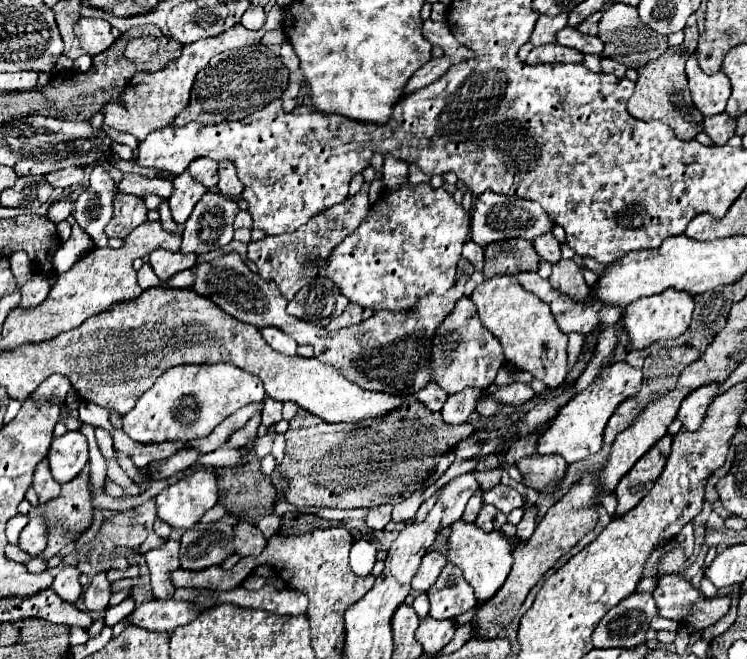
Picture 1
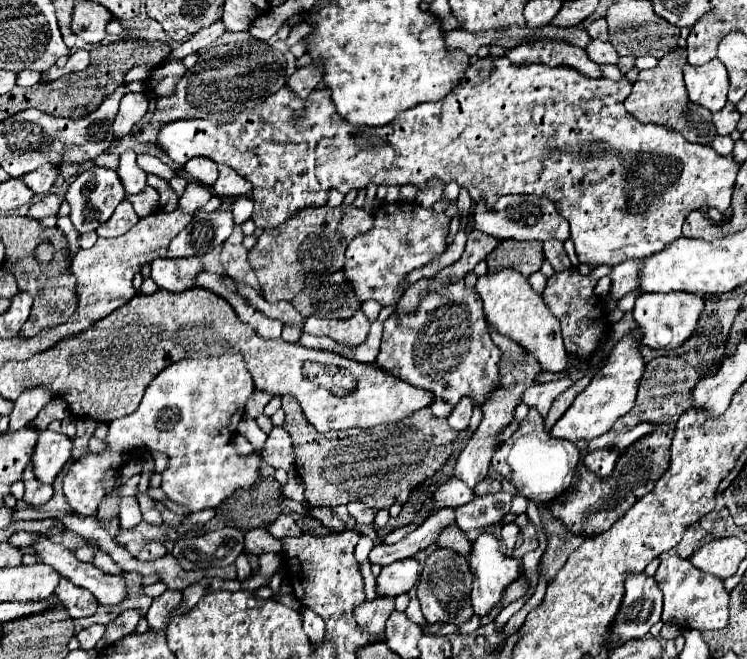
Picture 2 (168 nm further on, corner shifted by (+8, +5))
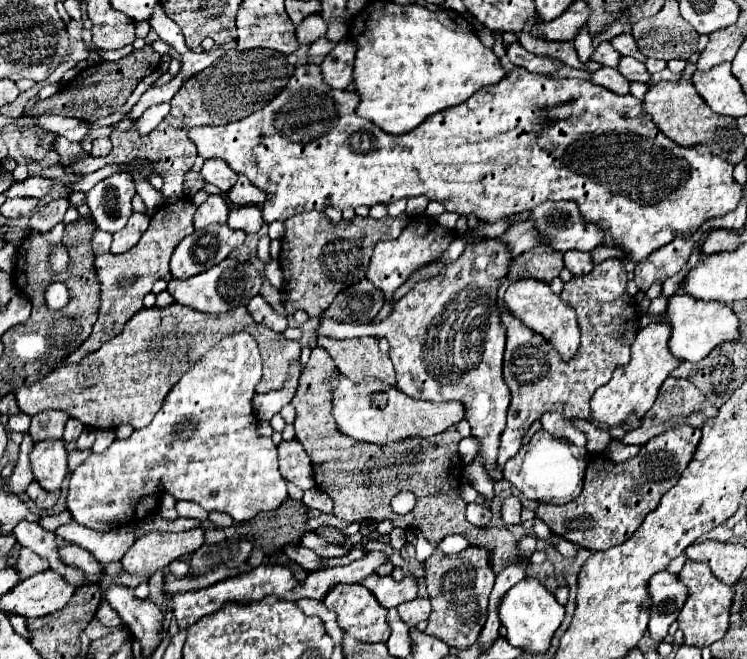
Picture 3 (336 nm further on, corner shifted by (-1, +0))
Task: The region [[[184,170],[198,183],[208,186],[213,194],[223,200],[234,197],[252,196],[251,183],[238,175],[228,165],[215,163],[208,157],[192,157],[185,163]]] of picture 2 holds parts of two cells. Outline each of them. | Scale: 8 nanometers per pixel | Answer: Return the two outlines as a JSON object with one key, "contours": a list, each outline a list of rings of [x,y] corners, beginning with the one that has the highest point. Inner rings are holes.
{"contours":[[[[208,157],[189,158],[189,161],[185,163],[184,170],[187,171],[189,177],[193,177],[195,181],[210,189],[219,176],[218,163]]],[[[218,164],[218,172],[218,179],[211,188],[213,194],[220,196],[223,200],[252,196],[253,186],[251,186],[251,183],[241,175],[238,175],[231,167],[225,164]]]]}

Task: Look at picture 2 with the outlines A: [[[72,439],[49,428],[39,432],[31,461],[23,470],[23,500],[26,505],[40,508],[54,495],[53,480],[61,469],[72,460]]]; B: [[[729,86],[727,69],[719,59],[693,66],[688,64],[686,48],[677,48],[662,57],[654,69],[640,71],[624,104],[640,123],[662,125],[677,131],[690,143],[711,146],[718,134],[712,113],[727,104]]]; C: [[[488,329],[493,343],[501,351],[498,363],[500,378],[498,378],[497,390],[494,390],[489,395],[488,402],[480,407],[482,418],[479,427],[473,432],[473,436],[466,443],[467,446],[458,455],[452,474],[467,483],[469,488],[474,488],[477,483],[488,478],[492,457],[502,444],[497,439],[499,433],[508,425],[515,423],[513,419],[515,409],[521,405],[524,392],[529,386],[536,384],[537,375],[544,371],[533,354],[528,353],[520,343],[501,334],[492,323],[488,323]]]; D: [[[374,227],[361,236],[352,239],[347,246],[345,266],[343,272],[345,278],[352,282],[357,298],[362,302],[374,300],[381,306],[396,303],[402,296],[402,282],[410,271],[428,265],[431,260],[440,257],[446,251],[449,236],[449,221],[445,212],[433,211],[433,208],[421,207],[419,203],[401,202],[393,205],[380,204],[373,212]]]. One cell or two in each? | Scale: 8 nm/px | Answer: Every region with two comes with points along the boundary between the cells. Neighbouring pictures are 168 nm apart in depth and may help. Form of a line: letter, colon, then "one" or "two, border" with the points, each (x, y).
A: two, border (31, 462), (34, 476), (44, 483), (51, 484)
B: two, border (687, 63), (682, 68), (682, 75), (688, 97), (693, 102), (708, 108), (712, 112)
C: one
D: one

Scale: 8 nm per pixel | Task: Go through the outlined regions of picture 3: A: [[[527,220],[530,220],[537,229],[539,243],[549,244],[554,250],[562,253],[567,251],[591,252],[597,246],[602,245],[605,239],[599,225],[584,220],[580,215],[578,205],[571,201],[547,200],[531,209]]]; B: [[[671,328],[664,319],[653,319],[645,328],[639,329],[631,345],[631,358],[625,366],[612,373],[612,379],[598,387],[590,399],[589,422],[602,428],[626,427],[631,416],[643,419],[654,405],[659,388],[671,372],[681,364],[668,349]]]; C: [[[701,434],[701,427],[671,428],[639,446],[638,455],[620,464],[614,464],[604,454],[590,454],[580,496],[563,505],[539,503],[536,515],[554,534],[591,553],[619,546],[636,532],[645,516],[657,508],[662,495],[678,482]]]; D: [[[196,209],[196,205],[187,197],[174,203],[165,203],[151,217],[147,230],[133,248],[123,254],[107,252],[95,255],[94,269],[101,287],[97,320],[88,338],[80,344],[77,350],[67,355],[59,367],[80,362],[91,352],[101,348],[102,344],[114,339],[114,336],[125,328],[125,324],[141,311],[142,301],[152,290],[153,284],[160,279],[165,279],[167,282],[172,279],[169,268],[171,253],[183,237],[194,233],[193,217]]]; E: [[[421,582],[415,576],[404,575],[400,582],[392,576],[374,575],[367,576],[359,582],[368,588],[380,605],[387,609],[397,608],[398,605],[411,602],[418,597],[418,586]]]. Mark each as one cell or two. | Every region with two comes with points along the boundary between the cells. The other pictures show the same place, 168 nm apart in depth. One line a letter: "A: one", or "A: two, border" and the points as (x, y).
A: one
B: one
C: one
D: one
E: one

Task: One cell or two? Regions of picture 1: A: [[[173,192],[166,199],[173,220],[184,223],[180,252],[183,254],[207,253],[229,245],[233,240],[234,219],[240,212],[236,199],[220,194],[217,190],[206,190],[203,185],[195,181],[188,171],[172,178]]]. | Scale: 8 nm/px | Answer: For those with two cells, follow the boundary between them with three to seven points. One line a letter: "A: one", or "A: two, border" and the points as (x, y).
A: two, border (207, 190), (193, 205), (184, 223)

